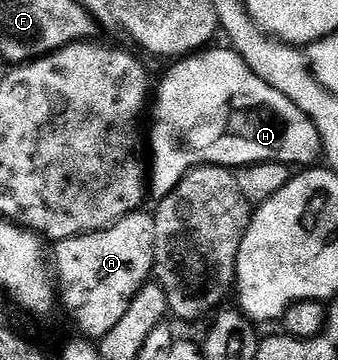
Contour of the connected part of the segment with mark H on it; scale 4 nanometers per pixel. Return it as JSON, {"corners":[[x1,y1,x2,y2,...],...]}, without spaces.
{"corners":[[206,48,177,59,171,65,174,67,163,76,162,83,159,86,157,83,152,98,154,123,150,126,150,158,148,154,148,186,155,199,170,194,182,177,197,166,241,168,261,162,279,162,291,168,310,168,317,163,314,161,322,158,316,124,312,124,288,96,260,80,232,48,214,49]]}

